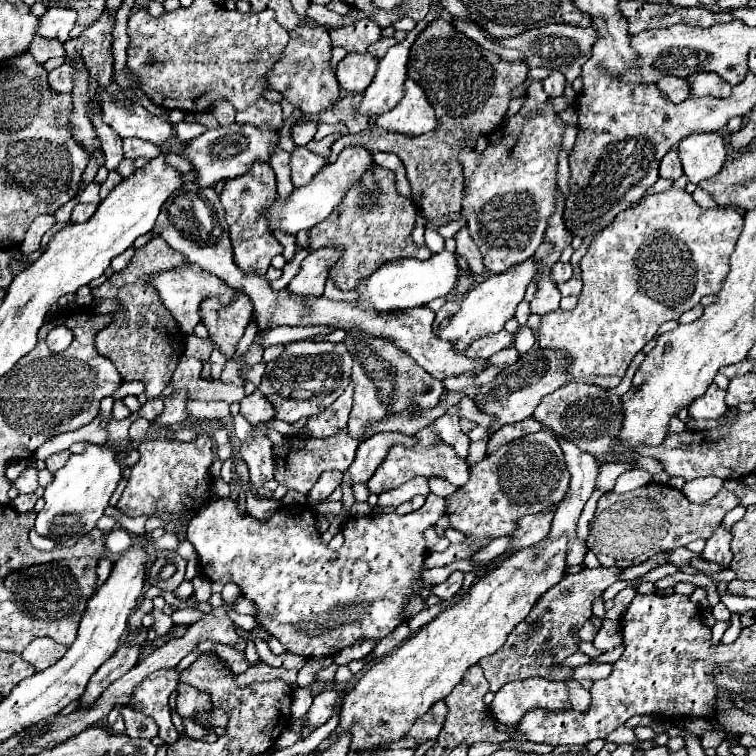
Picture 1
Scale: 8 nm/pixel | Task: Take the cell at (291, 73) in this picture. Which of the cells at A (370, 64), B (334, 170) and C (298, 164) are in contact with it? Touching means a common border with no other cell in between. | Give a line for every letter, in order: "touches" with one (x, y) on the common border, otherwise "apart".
A: touches (337, 80)
B: apart
C: apart

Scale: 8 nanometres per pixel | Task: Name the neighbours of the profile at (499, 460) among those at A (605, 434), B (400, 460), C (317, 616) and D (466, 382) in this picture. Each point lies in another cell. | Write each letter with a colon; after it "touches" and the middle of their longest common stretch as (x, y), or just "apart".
A: touches (551, 431)
B: touches (467, 480)
C: touches (445, 505)
D: apart

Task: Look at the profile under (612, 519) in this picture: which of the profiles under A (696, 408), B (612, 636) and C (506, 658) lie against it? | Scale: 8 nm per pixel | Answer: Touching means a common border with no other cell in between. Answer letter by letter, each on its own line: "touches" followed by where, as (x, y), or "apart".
A: apart
B: apart
C: touches (612, 565)

